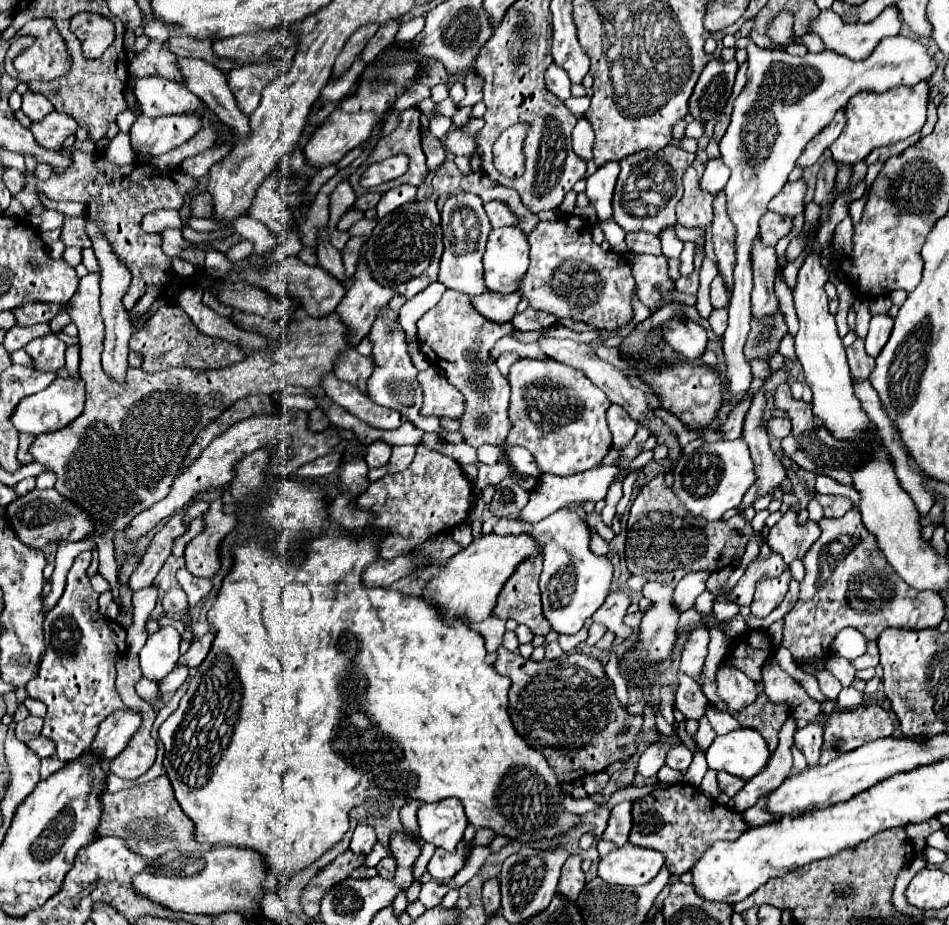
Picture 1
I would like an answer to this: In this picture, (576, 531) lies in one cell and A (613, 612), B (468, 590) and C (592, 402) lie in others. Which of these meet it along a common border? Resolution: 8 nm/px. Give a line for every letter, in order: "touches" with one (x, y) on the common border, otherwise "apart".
A: touches (600, 606)
B: touches (519, 534)
C: apart

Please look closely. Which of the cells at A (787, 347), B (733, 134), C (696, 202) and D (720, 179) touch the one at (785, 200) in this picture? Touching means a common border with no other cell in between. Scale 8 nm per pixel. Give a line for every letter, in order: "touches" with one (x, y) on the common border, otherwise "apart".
A: apart
B: touches (776, 194)
C: apart
D: apart

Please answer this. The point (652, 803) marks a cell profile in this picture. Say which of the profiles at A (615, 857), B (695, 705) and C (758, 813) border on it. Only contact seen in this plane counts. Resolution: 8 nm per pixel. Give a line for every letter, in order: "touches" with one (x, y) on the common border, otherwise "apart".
A: touches (650, 848)
B: apart
C: touches (745, 820)

